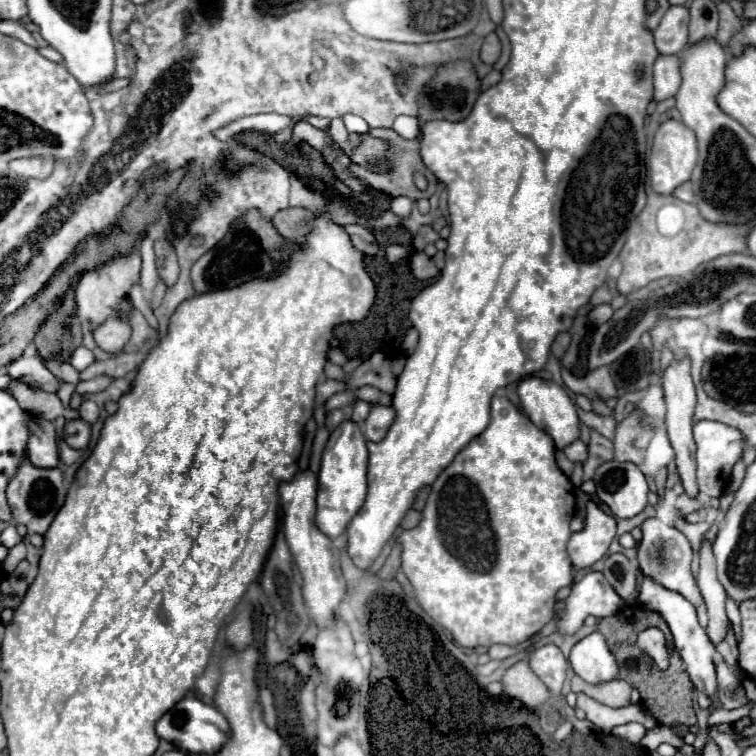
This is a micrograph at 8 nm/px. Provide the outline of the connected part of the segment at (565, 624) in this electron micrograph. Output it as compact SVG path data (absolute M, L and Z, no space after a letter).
M589 572L579 582L573 584L569 598L565 600L565 610L557 620L561 634L573 634L581 628L587 616L605 618L613 616L623 608L619 594L605 582L601 572Z

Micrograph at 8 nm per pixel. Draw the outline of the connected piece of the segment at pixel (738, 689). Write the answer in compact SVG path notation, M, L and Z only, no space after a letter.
M717 662L717 698L721 708L733 710L747 702L741 680L729 670L727 662Z

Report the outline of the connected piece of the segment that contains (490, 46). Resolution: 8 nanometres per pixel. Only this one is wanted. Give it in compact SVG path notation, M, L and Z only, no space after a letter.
M493 32L493 34L489 34L489 36L485 38L485 42L483 42L481 60L483 60L485 64L495 64L497 58L499 58L499 54L501 54L501 42L499 42L497 34Z

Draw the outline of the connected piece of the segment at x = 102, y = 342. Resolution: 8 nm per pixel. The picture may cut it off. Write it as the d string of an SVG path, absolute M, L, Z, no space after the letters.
M109 316L97 330L95 330L95 342L105 352L121 352L125 342L131 336L131 328L127 318L115 318Z

